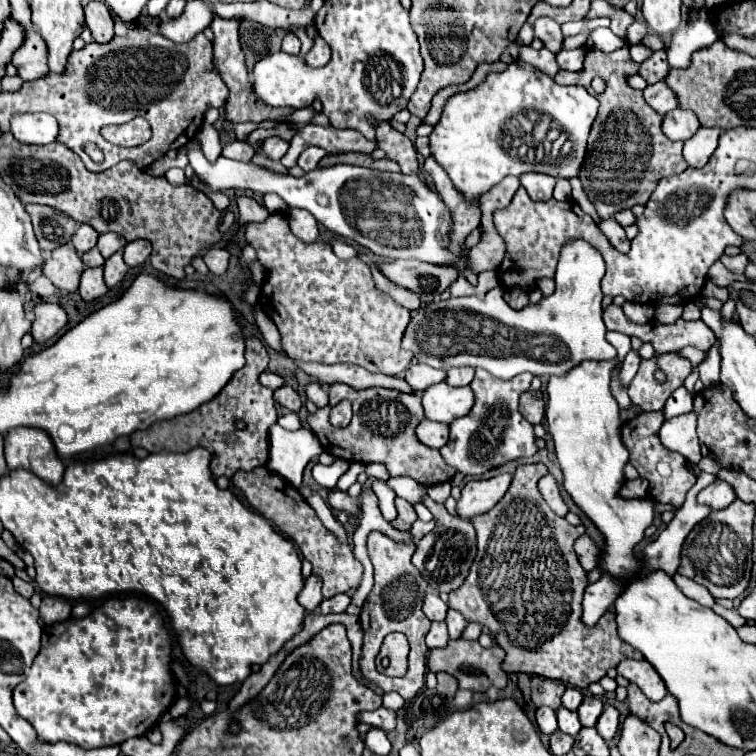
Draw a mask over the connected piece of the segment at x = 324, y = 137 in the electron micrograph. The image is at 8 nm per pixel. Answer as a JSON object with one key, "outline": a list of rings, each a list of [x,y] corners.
{"outline":[[[308,124],[301,129],[297,129],[295,137],[291,139],[289,151],[283,155],[281,163],[291,169],[297,165],[299,155],[303,149],[315,145],[324,149],[329,155],[341,155],[341,153],[373,153],[377,149],[377,141],[365,139],[359,131],[341,131],[333,127]]]}

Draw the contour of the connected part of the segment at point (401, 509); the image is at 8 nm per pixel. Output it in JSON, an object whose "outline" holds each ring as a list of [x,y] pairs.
{"outline":[[[401,497],[395,499],[395,505],[397,505],[397,521],[391,521],[391,525],[395,529],[399,529],[399,531],[409,531],[411,525],[413,525],[413,521],[417,519],[413,505],[409,501],[401,499]]]}

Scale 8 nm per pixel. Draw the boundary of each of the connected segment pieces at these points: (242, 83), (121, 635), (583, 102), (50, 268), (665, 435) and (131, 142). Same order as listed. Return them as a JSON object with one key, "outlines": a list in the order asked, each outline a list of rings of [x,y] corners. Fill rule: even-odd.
{"outlines":[[[[215,17],[211,23],[211,29],[215,33],[215,41],[213,41],[213,51],[215,51],[215,67],[219,69],[225,85],[229,87],[229,99],[225,103],[225,115],[231,123],[243,123],[243,121],[265,121],[265,119],[273,119],[279,115],[289,115],[293,109],[275,109],[275,107],[265,107],[261,105],[261,101],[257,101],[257,97],[253,97],[253,89],[251,89],[251,81],[249,81],[249,71],[245,67],[245,55],[239,43],[239,27],[241,27],[241,19],[233,17],[233,19],[219,19]]],[[[143,595],[109,597],[87,617],[45,625],[41,651],[29,675],[13,691],[17,713],[29,721],[41,741],[73,743],[83,749],[121,745],[131,737],[145,737],[175,703],[175,681],[171,673],[171,637],[155,601]]],[[[519,59],[519,61],[509,63],[507,69],[501,73],[489,73],[485,77],[485,81],[481,81],[475,89],[471,89],[467,93],[457,93],[447,101],[439,123],[435,125],[433,133],[429,135],[431,155],[449,173],[451,181],[465,195],[467,201],[471,201],[477,195],[483,195],[485,191],[489,191],[493,185],[497,185],[507,175],[519,177],[521,173],[533,171],[533,173],[545,173],[545,175],[559,177],[559,179],[573,179],[579,175],[581,165],[585,161],[587,137],[589,137],[589,129],[597,117],[597,107],[599,107],[599,101],[593,95],[589,95],[583,87],[557,85],[549,75],[545,75],[537,67]],[[545,121],[557,121],[559,129],[569,135],[571,151],[561,149],[561,153],[557,157],[553,157],[549,153],[547,145],[543,145],[543,141],[541,141],[541,135],[535,133],[539,123],[545,123]]],[[[65,243],[57,247],[51,253],[51,259],[43,265],[43,275],[61,291],[73,293],[79,289],[81,273],[85,271],[85,265],[71,243]]],[[[693,411],[667,419],[659,433],[661,443],[671,451],[679,451],[689,463],[699,463],[701,451],[699,451],[699,439],[695,435],[695,425],[697,415]]],[[[135,117],[129,123],[109,125],[109,127],[101,129],[101,135],[109,143],[113,143],[113,145],[119,145],[119,147],[137,147],[137,145],[143,145],[145,141],[149,141],[151,129],[149,129],[149,123],[145,119]]]]}

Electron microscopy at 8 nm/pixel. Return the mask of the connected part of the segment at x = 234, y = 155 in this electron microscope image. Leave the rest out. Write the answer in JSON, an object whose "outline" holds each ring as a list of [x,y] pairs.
{"outline":[[[233,141],[233,143],[227,143],[223,147],[223,157],[227,159],[239,159],[239,161],[251,161],[255,149],[249,145],[249,143],[241,143],[241,141]]]}

